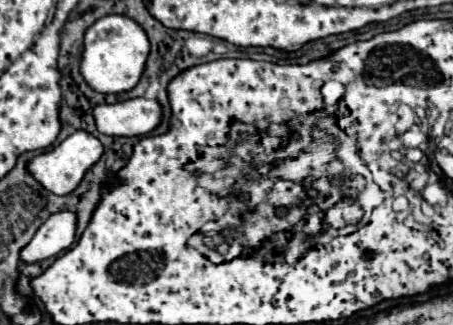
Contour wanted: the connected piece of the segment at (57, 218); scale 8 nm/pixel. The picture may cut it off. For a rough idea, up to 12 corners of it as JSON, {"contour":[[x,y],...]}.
{"contour":[[53,213],[21,251],[27,263],[67,251],[77,213]]}

